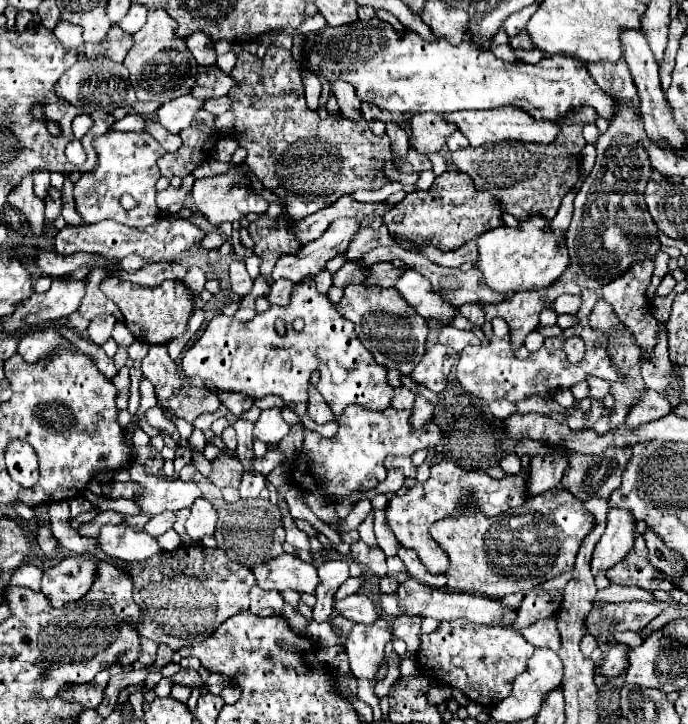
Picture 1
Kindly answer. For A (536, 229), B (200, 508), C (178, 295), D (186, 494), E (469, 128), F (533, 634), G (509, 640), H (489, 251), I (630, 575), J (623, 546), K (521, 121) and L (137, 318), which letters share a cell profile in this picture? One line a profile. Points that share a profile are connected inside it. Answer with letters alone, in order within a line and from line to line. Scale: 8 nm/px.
A H
B
C L
D
E K
F
G
I
J

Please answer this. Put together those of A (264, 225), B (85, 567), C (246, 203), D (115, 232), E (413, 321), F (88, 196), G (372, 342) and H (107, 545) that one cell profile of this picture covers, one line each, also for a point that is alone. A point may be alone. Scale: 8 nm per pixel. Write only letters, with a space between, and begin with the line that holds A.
A
B
C
D
E G
F
H

